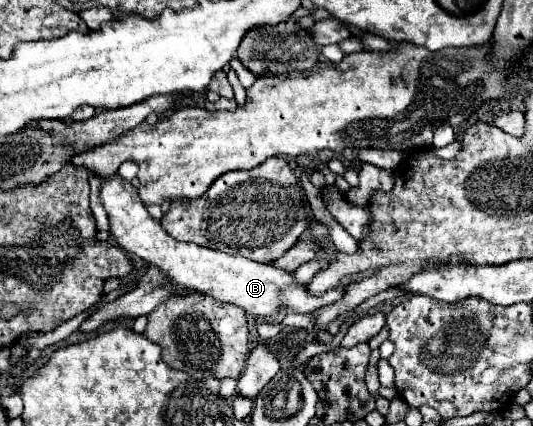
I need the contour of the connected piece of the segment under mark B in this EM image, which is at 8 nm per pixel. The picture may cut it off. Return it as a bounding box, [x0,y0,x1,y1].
[101,175,373,319]

